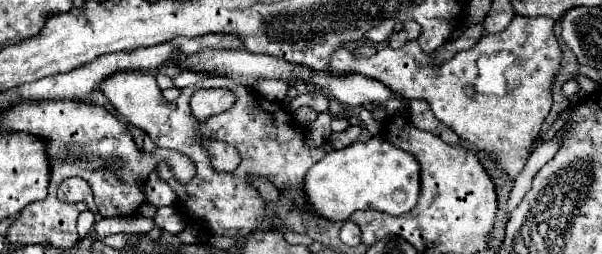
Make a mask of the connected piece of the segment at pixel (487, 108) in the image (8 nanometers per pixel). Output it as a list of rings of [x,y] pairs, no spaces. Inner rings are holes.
[[[515,16],[513,22],[497,34],[483,36],[477,46],[471,50],[459,52],[443,66],[431,66],[431,54],[421,52],[417,42],[407,42],[403,48],[381,48],[371,58],[357,58],[345,48],[337,48],[331,56],[331,72],[335,74],[363,74],[369,78],[377,78],[387,84],[391,90],[401,92],[411,98],[421,98],[431,104],[433,114],[449,126],[461,140],[477,146],[479,150],[487,150],[495,154],[497,162],[505,168],[511,178],[523,170],[531,144],[541,132],[541,122],[551,110],[551,86],[553,78],[561,64],[561,50],[557,38],[553,34],[555,20],[547,16]],[[501,50],[515,54],[521,64],[507,68],[507,84],[509,92],[501,98],[485,98],[485,94],[473,88],[477,76],[477,58],[491,56]]]

